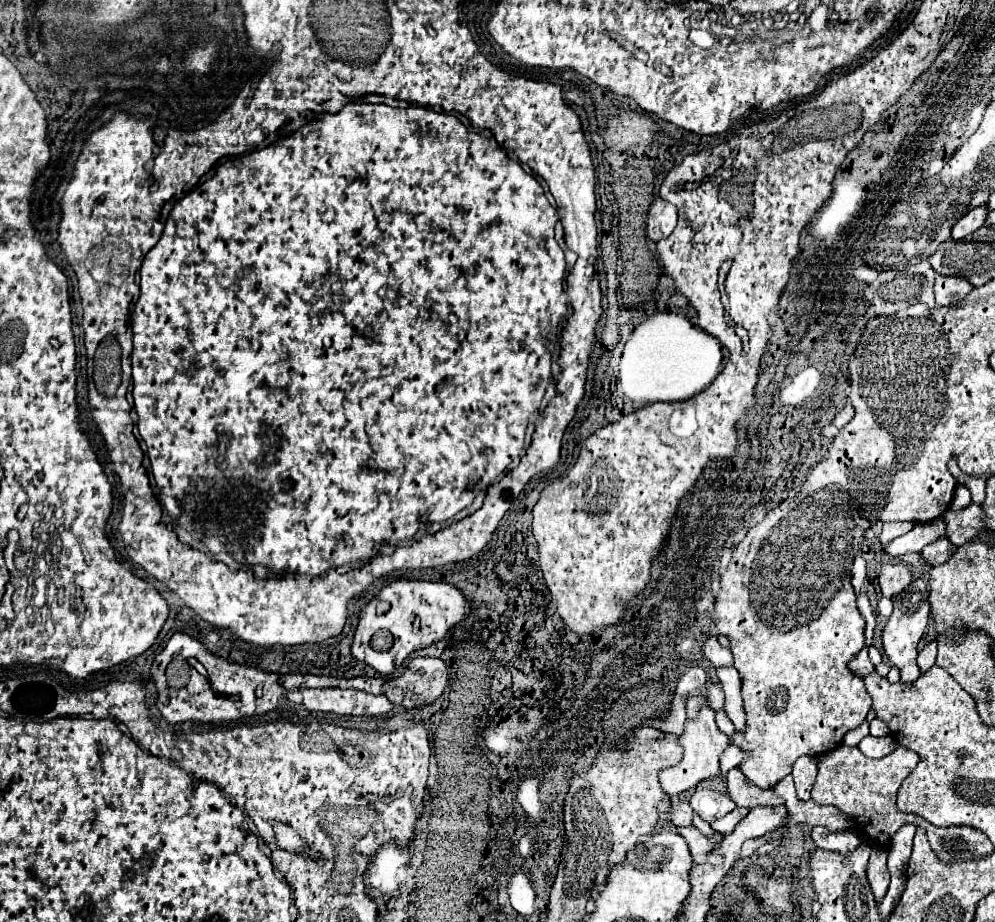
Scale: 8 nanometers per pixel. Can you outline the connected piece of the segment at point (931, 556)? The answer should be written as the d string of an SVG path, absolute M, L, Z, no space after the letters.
M943 537L943 539L927 545L921 553L927 559L927 563L931 563L931 565L943 565L943 563L947 563L957 553L957 547L947 537Z

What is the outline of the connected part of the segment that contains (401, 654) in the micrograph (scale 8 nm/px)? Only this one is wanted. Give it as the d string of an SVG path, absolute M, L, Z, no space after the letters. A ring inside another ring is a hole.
M395 581L379 591L377 597L361 611L357 633L353 639L351 655L357 661L371 665L381 675L391 675L397 667L401 667L403 659L413 651L425 649L441 639L445 639L455 625L461 625L467 617L471 617L473 605L467 595L451 585L451 583L435 583L435 581ZM377 629L389 629L393 637L397 637L397 645L389 649L389 653L377 653L371 647L371 637Z

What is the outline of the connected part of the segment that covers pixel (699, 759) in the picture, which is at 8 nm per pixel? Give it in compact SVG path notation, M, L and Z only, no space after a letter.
M703 707L701 715L697 719L689 719L685 723L685 731L681 735L681 745L683 745L683 761L679 765L675 765L673 769L665 769L665 773L661 773L661 787L669 795L679 795L681 791L695 787L699 781L721 775L719 757L731 743L729 743L729 737L725 733L721 733L715 725L715 711L709 707Z

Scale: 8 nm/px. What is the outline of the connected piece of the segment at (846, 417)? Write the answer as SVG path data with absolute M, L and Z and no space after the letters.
M843 407L841 413L837 413L837 417L833 419L833 425L835 425L837 429L843 429L843 427L853 419L853 415L855 415L855 409L853 409L853 407Z

